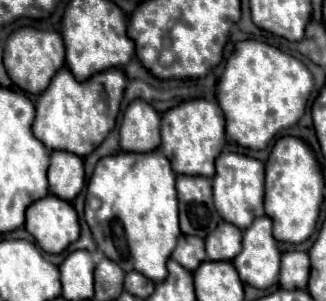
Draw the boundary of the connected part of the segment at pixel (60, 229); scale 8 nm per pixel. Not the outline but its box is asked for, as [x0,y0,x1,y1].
[24,194,80,254]

